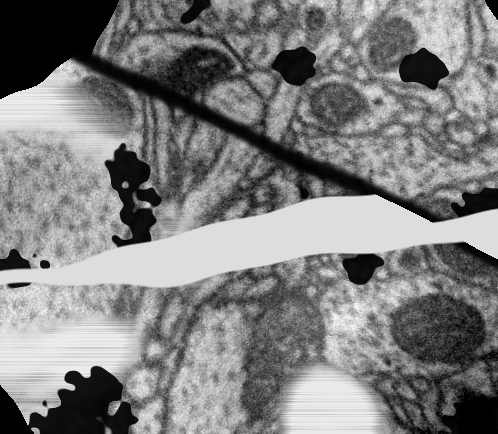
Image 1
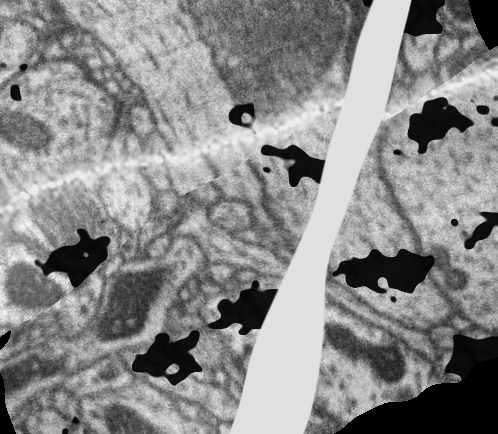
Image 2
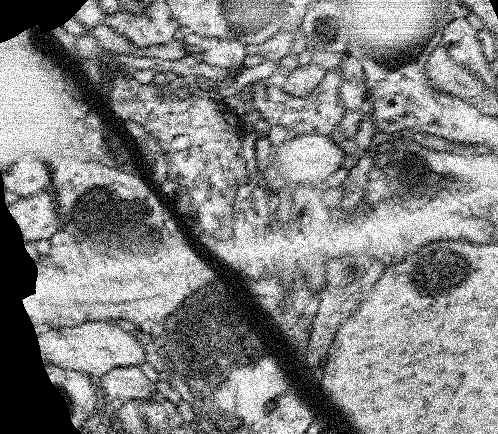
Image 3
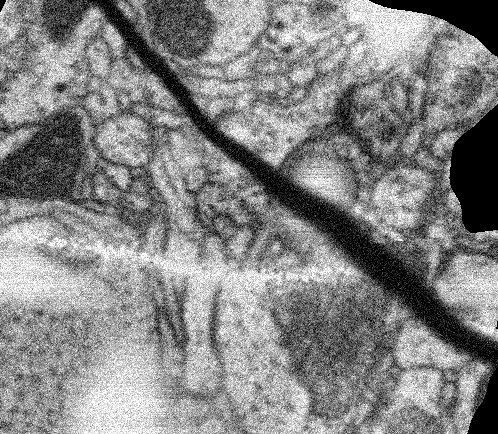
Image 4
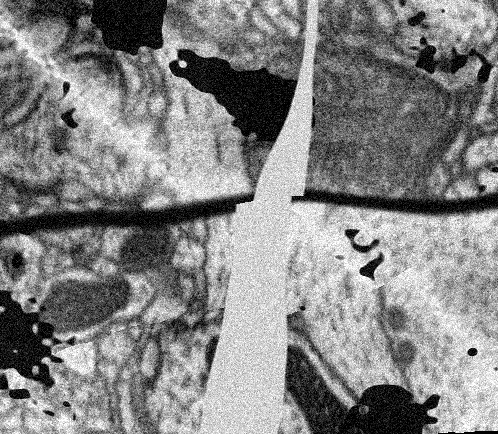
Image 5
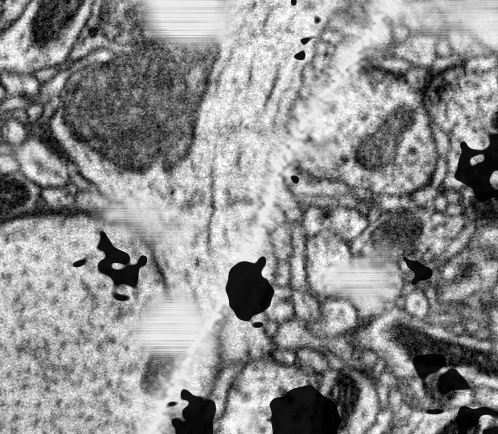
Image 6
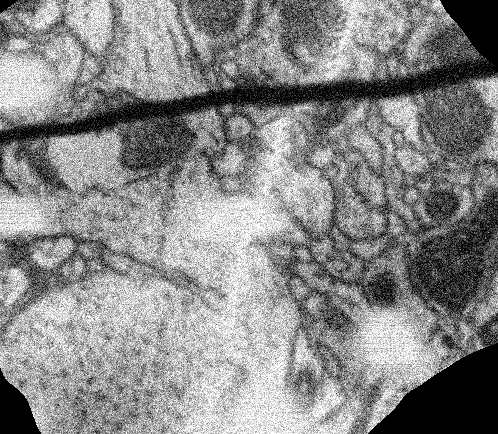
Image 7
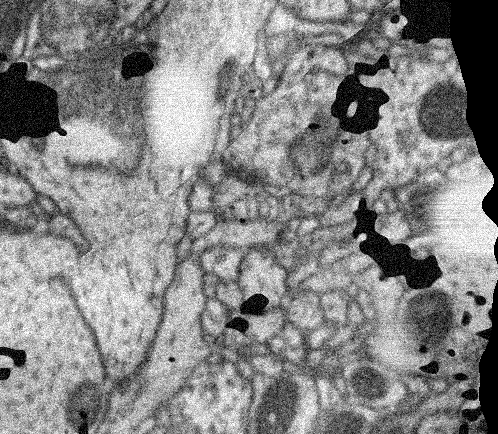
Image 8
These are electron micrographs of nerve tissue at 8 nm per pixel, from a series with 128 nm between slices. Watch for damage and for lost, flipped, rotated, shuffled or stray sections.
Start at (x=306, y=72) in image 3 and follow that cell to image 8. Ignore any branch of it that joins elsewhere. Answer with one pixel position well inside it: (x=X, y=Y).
(x=304, y=311)

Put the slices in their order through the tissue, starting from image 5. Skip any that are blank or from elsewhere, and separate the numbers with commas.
5, 2, 6, 8, 7, 3, 4, 1

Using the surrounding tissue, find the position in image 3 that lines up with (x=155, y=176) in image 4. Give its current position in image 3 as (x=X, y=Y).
(x=296, y=200)

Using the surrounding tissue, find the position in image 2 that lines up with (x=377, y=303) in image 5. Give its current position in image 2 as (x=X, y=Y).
(x=404, y=241)

